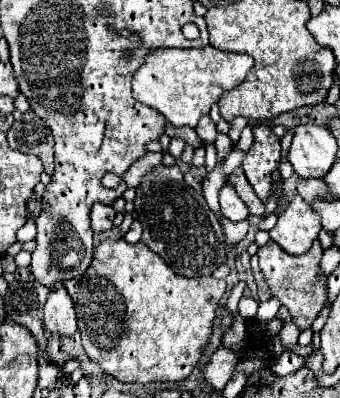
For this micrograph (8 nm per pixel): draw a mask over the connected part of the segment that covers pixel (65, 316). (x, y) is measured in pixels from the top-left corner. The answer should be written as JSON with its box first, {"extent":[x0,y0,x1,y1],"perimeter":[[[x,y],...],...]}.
{"extent":[43,286,77,336],"perimeter":[[[63,286],[51,290],[45,306],[43,306],[43,324],[49,334],[73,336],[77,332],[75,308],[71,296]]]}

